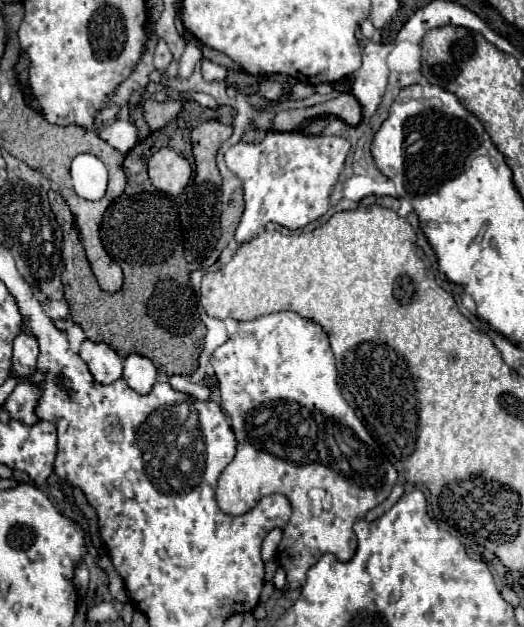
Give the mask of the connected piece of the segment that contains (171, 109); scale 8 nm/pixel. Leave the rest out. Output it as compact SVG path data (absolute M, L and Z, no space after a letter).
M147 98L145 104L143 104L143 110L145 110L145 120L149 124L151 130L157 130L157 128L163 128L167 122L171 122L179 110L181 110L181 102L175 100L175 102L157 102L153 98Z

